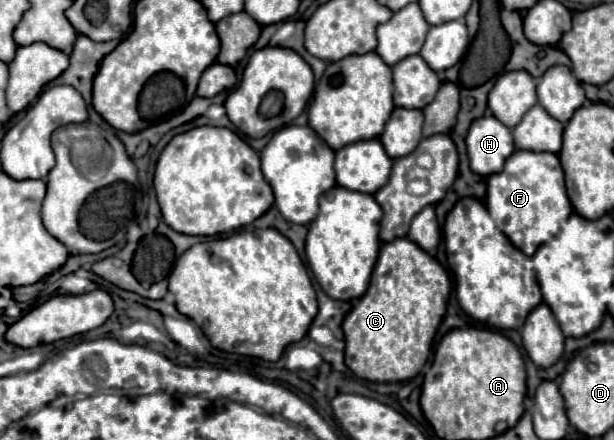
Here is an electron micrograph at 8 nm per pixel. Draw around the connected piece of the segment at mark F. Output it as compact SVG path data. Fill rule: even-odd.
M515 151L505 161L501 173L489 175L485 207L499 229L525 255L533 255L539 245L551 241L551 237L561 229L561 223L575 213L565 195L563 171L557 155L535 151Z

